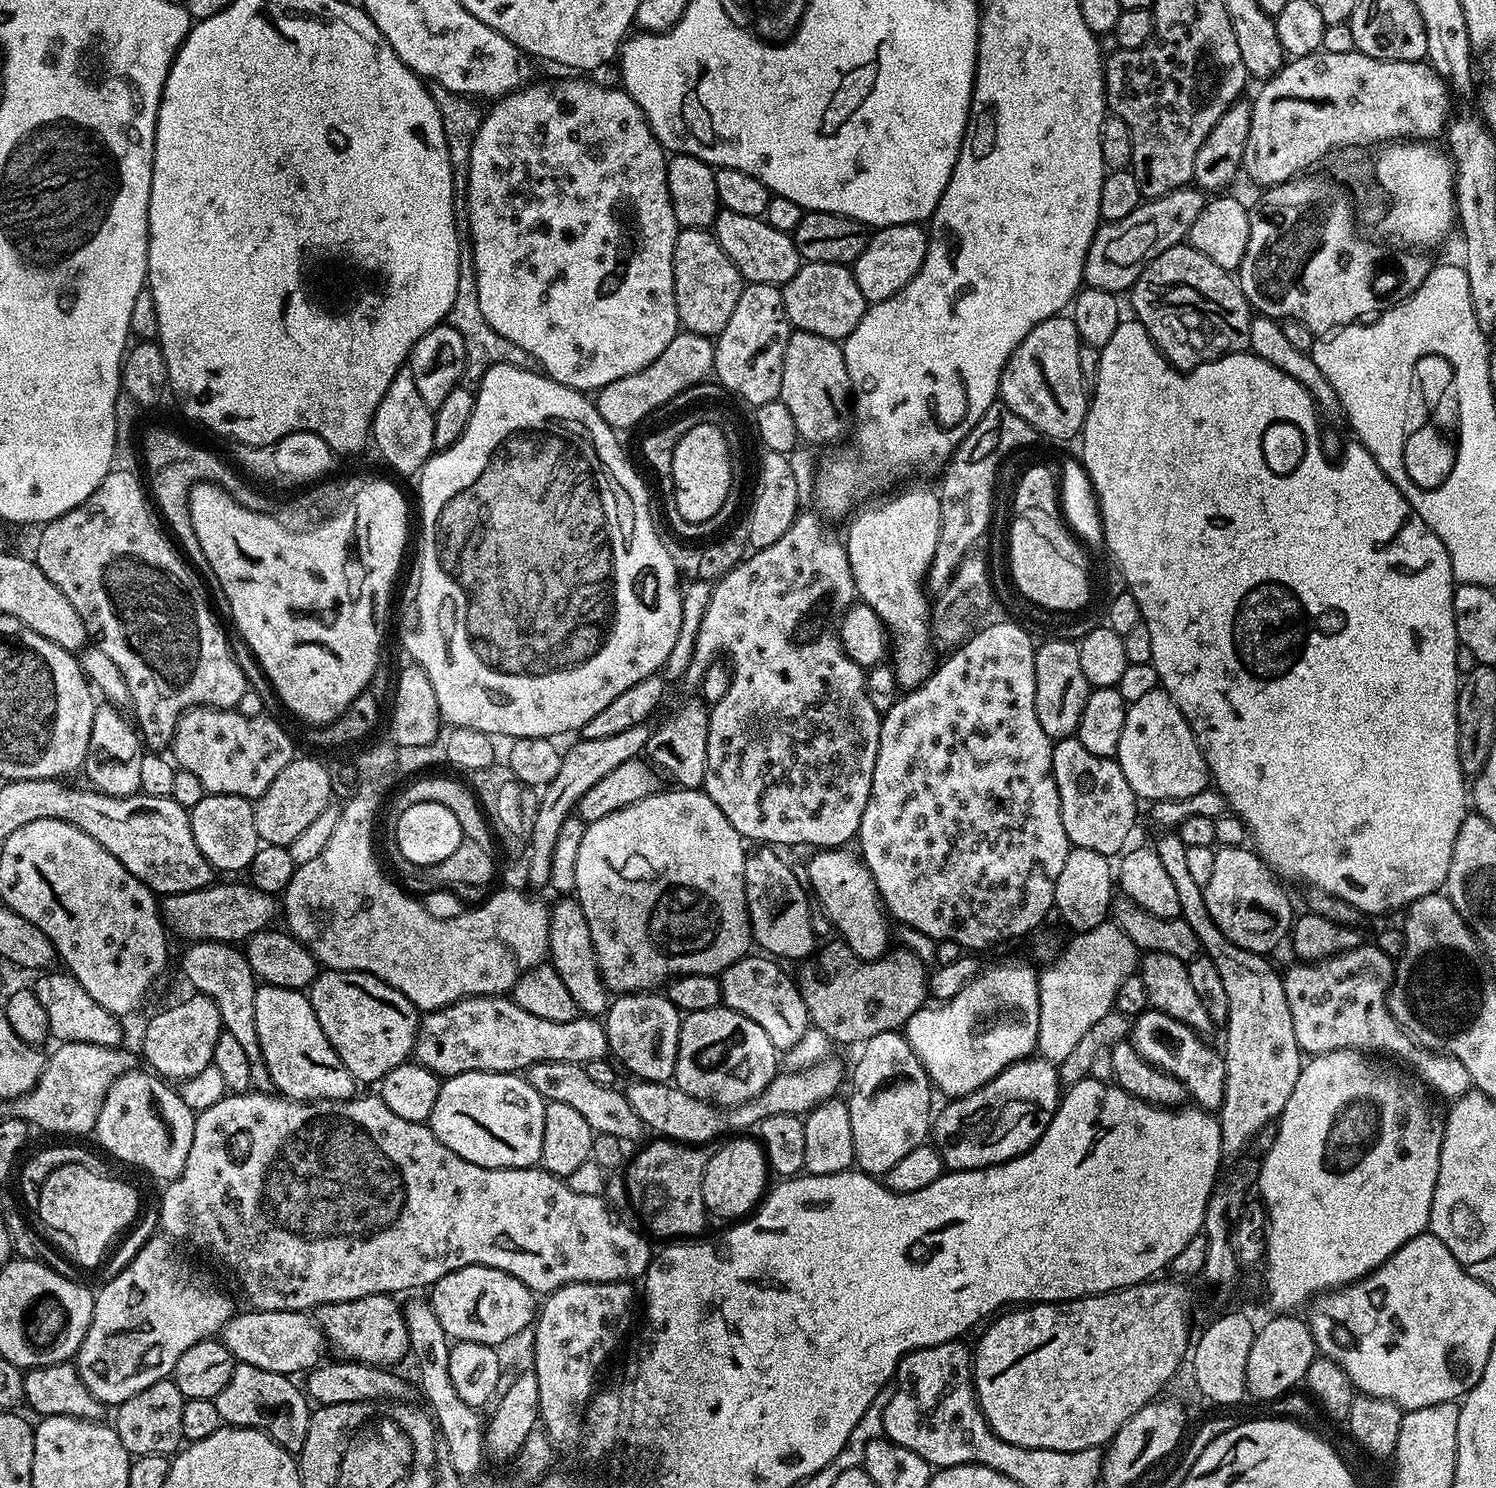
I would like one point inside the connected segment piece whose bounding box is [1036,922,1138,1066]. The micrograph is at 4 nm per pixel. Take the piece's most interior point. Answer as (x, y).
(1080, 987)

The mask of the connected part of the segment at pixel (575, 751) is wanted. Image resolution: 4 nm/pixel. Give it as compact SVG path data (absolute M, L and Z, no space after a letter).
M647 723L630 726L630 730L622 730L622 734L614 734L610 738L590 738L589 740L577 739L576 745L560 757L558 772L553 780L543 789L540 804L536 808L534 830L530 834L526 865L528 864L528 880L532 884L548 884L550 878L550 858L554 856L554 842L558 842L558 830L562 830L562 822L567 816L573 815L579 800L586 790L590 790L596 782L601 781L622 762L637 759L643 753L650 735Z

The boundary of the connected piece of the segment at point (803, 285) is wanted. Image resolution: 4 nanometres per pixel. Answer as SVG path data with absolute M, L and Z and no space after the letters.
M826 262L801 263L798 274L783 285L784 305L788 323L793 329L818 334L822 338L840 342L849 336L864 317L866 301L851 267Z

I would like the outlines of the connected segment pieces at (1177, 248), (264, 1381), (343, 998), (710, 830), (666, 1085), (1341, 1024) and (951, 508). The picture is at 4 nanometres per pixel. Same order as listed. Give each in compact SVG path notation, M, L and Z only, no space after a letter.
M1187 242L1175 244L1170 250L1158 254L1142 270L1142 274L1133 282L1130 289L1132 296L1132 312L1139 320L1152 308L1152 300L1160 300L1160 304L1174 304L1180 298L1188 302L1188 306L1208 308L1217 319L1217 324L1230 337L1230 344L1244 344L1250 349L1250 326L1254 309L1242 294L1239 279L1233 273L1222 270L1218 262L1210 262L1202 250L1192 247Z
M237 1363L230 1380L215 1398L221 1421L233 1428L256 1428L281 1444L287 1452L299 1454L306 1442L310 1400L296 1382L270 1370L258 1370L258 1366Z
M324 970L317 975L310 985L312 1009L318 1018L318 1026L326 1034L330 1046L342 1058L346 1070L357 1082L372 1080L379 1082L390 1070L405 1063L413 1055L416 1047L416 1031L420 1025L421 1011L394 986L382 982L368 972L333 972Z
M681 787L672 791L676 792L656 791L652 796L642 798L641 801L634 802L624 809L619 809L604 818L589 823L582 834L582 842L578 845L578 866L574 866L576 875L574 895L576 901L582 906L582 914L586 914L586 926L590 926L590 938L596 951L600 976L604 979L604 985L616 994L656 990L678 976L689 976L690 974L716 976L726 971L734 962L741 960L743 956L749 955L750 952L750 948L748 948L748 944L750 945L748 903L744 889L745 841L738 834L738 830L734 830L734 826L730 826L726 814L722 814L722 810L718 810L718 806L714 806L714 802L704 791Z
M825 1058L817 1064L799 1070L785 1070L776 1075L750 1102L742 1102L738 1106L726 1109L707 1100L699 1100L686 1094L672 1082L659 1080L633 1079L632 1085L626 1088L630 1106L634 1106L634 1114L638 1114L641 1125L645 1129L653 1128L657 1137L665 1140L679 1140L681 1144L711 1145L715 1136L720 1136L729 1128L732 1134L744 1134L747 1128L755 1129L760 1121L771 1116L799 1116L815 1110L819 1104L835 1097L840 1083L845 1083L846 1068L840 1060Z
M1363 942L1357 948L1346 949L1336 956L1326 957L1315 963L1293 963L1288 969L1283 969L1282 979L1286 1002L1290 1006L1290 1018L1294 1022L1294 1038L1298 1042L1301 1053L1314 1057L1327 1052L1355 1048L1358 1052L1387 1054L1389 1057L1397 1056L1397 1058L1392 1058L1399 1061L1405 1069L1415 1073L1437 1097L1445 1096L1445 1101L1451 1102L1459 1096L1465 1096L1470 1091L1472 1079L1466 1066L1462 1066L1462 1062L1458 1062L1458 1058L1444 1056L1441 1052L1431 1052L1429 1048L1422 1047L1393 1018L1392 1012L1388 1008L1388 990L1392 986L1394 960L1381 948L1377 948L1375 943Z
M1003 402L992 404L982 418L970 430L970 434L957 446L942 469L940 480L940 533L934 558L928 563L926 588L929 593L943 591L958 570L965 555L977 547L984 536L988 523L992 520L992 483L996 480L996 467L1003 456L1011 454L1015 448L1024 448L1038 440L1035 428L1018 418Z

